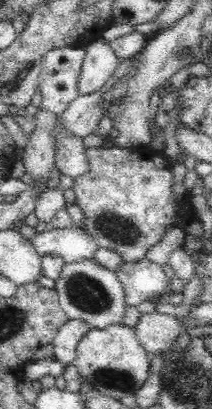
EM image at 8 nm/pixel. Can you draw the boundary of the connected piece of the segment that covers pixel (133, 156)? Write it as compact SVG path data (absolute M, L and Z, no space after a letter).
M113 144L109 147L86 148L84 151L88 160L88 171L74 177L70 188L74 191L75 202L82 210L83 218L78 227L88 233L98 248L114 251L126 264L141 261L146 251L159 243L164 235L164 227L168 227L174 219L176 203L172 197L172 179L166 173L162 157L158 155L142 155L130 149Z

